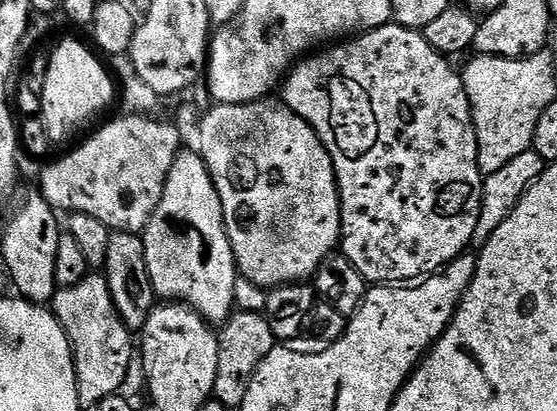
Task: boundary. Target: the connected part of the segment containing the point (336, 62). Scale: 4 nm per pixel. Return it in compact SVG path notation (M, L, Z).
M389 22L384 27L378 27L372 31L365 31L361 35L348 38L346 41L340 42L338 45L328 46L326 49L320 50L318 53L311 53L302 61L295 64L286 76L285 82L282 84L281 95L282 102L286 103L289 109L293 109L293 113L298 115L310 125L317 133L317 137L325 145L325 149L329 153L329 157L335 166L335 176L337 177L337 185L339 186L339 200L341 201L341 221L343 222L343 237L341 240L341 253L351 262L357 269L357 273L361 273L361 277L365 277L368 284L371 285L411 285L416 281L422 281L443 270L447 264L451 263L468 250L467 246L472 246L475 238L475 230L477 229L477 221L481 217L481 201L483 200L483 180L485 176L479 172L479 162L477 161L477 133L473 125L473 113L469 105L469 97L465 93L465 85L463 84L462 74L457 70L450 58L441 53L437 53L437 49L433 49L433 45L429 45L429 41L425 41L422 31L414 31L408 27L403 27L400 23Z

